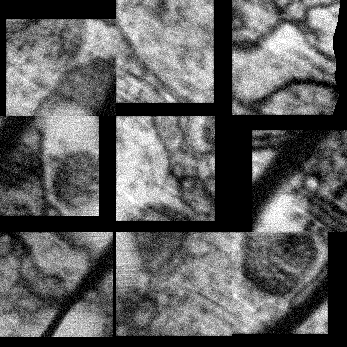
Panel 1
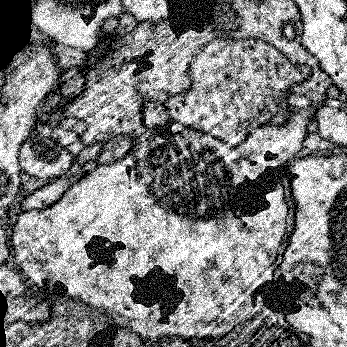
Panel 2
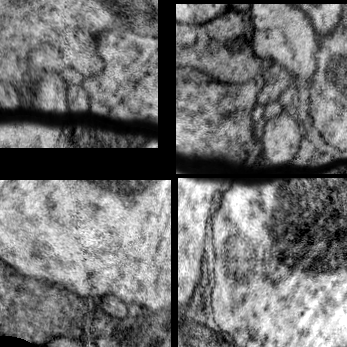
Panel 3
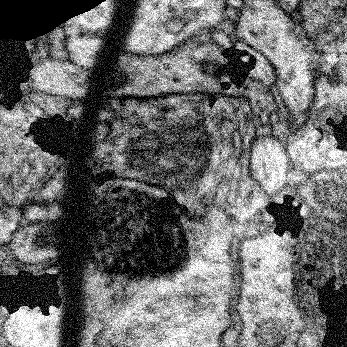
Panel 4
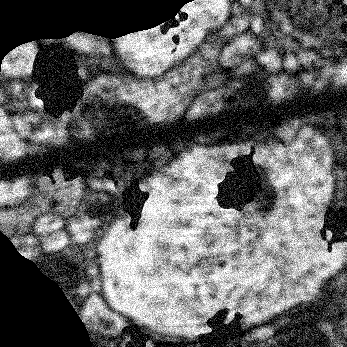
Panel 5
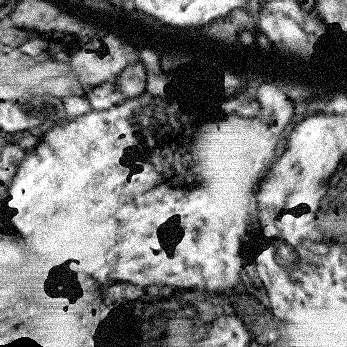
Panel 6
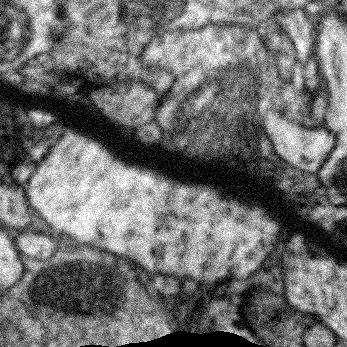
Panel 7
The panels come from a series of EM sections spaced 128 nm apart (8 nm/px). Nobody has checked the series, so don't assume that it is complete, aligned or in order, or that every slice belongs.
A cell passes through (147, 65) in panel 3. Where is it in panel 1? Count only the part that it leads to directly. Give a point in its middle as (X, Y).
(316, 329)

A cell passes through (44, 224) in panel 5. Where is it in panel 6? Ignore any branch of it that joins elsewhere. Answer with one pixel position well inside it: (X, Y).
(8, 92)

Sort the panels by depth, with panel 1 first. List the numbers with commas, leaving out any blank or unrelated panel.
1, 2, 3, 4, 6, 7, 5

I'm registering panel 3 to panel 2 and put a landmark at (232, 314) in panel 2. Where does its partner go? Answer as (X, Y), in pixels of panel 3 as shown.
(163, 286)

